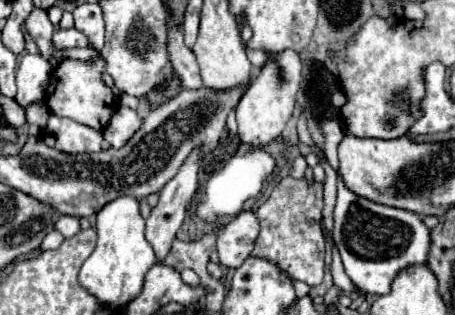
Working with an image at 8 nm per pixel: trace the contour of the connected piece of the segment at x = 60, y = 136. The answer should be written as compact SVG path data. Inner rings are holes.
M50 115L42 141L48 147L58 149L62 153L78 155L78 153L98 153L102 149L100 145L104 139L102 133L92 127L86 127L66 117Z

